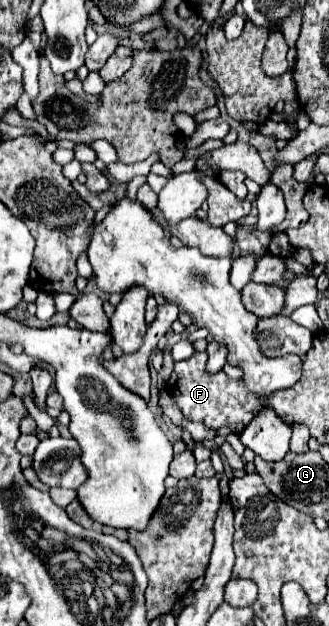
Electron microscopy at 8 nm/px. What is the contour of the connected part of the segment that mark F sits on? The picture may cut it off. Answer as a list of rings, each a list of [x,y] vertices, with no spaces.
[[[194,352],[188,360],[176,362],[168,386],[186,420],[202,422],[214,430],[228,426],[232,432],[240,432],[252,420],[252,414],[258,410],[258,404],[262,404],[262,400],[254,400],[250,392],[242,392],[242,384],[238,384],[238,380],[228,378],[224,372],[208,374],[206,352]]]

